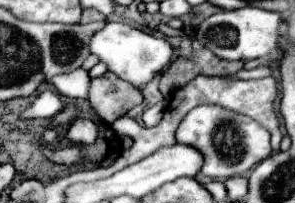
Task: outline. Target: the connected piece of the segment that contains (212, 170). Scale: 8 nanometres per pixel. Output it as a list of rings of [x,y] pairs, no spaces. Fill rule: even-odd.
[[[204,105],[190,111],[178,125],[176,141],[192,143],[192,147],[204,153],[206,165],[202,167],[202,173],[206,173],[212,179],[244,175],[248,169],[258,165],[272,153],[270,135],[268,131],[264,131],[264,127],[260,127],[254,119],[248,119],[246,115],[236,115],[234,111],[216,105]]]

